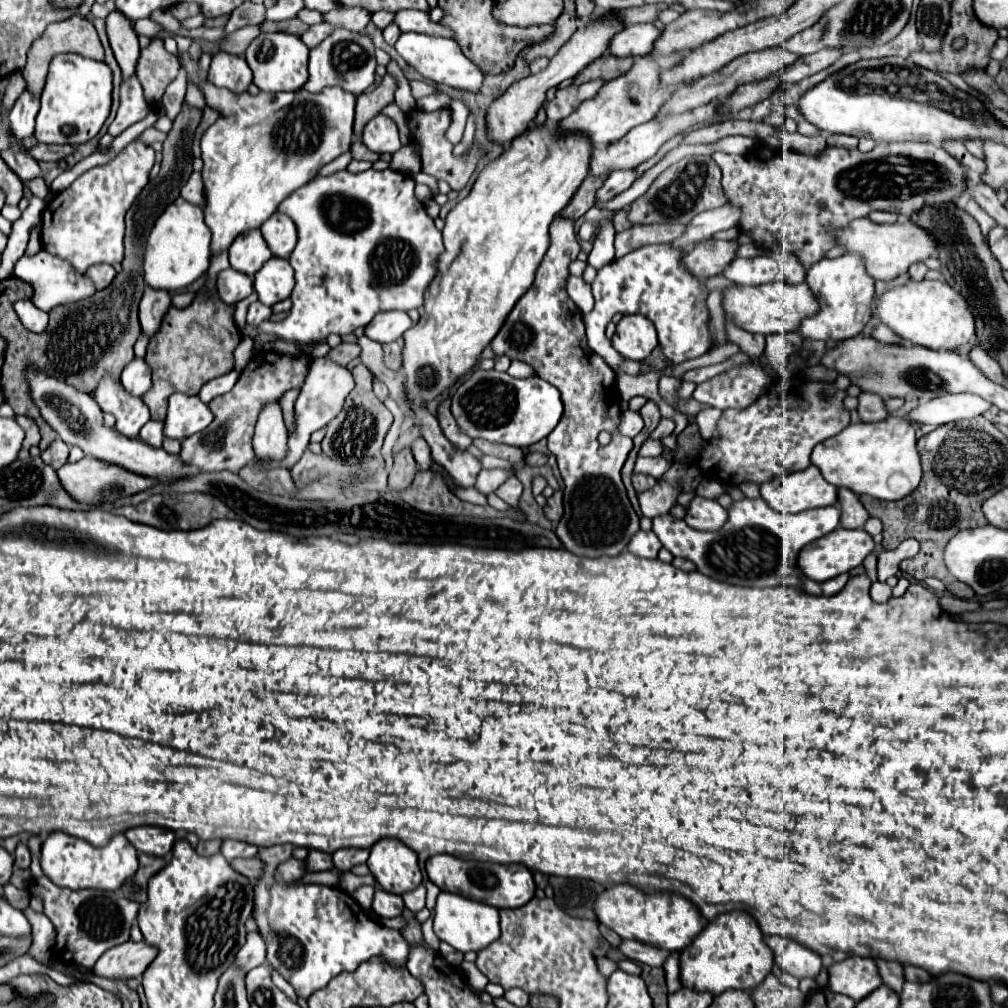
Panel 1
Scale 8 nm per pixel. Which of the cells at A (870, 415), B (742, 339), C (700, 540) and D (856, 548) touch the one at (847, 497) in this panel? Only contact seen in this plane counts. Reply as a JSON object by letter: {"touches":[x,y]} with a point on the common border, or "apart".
{"A":"apart","B":"apart","C":{"touches":[840,513]},"D":{"touches":[850,528]}}

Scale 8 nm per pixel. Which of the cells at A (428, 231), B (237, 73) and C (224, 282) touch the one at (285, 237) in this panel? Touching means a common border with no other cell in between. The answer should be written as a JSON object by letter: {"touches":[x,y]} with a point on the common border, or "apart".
{"A":{"touches":[295,228]},"B":"apart","C":"apart"}

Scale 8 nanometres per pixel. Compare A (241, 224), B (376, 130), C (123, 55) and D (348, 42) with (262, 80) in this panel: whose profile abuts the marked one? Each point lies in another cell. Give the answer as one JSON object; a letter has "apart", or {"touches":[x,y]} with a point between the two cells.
{"A":{"touches":[281,91]},"B":"apart","C":"apart","D":{"touches":[307,69]}}

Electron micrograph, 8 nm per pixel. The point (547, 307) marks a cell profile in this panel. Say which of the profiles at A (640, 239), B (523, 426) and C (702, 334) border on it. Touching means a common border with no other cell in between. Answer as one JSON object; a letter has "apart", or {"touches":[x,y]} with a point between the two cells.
{"A":"apart","B":{"touches":[560,399]},"C":{"touches":[593,350]}}

